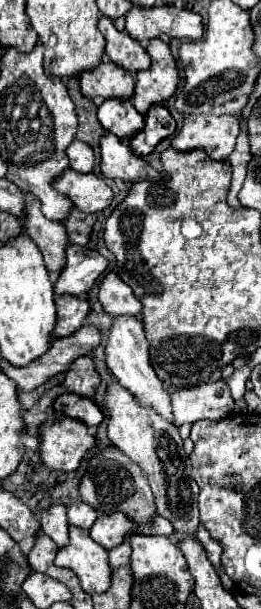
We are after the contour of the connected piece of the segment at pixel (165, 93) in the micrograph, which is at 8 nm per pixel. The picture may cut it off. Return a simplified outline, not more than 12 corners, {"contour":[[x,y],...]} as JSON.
{"contour":[[152,39],[150,69],[138,73],[134,107],[146,115],[180,83],[168,43]]}

